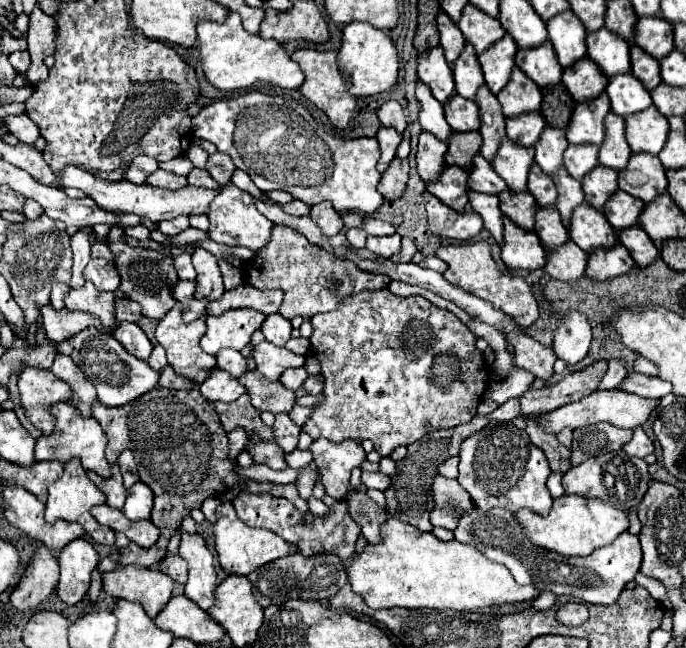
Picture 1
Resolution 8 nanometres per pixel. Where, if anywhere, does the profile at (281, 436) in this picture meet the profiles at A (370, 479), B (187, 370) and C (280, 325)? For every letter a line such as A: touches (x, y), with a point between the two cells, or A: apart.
A: apart
B: apart
C: apart

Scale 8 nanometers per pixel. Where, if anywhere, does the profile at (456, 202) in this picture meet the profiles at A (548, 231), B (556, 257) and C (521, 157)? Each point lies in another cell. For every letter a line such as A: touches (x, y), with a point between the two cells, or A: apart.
A: apart
B: apart
C: apart

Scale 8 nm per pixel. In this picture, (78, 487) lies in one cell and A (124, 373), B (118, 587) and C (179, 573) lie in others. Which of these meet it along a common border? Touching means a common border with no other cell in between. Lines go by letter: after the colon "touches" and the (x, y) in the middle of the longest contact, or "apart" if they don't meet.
A: apart
B: apart
C: apart

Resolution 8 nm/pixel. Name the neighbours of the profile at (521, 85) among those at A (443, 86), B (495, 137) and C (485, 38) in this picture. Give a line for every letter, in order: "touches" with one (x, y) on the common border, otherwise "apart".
A: apart
B: touches (500, 106)
C: apart

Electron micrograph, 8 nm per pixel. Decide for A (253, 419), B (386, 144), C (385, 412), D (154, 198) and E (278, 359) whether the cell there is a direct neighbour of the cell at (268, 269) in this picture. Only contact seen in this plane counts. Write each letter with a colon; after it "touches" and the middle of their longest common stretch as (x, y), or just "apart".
A: apart
B: apart
C: touches (344, 297)
D: apart
E: apart

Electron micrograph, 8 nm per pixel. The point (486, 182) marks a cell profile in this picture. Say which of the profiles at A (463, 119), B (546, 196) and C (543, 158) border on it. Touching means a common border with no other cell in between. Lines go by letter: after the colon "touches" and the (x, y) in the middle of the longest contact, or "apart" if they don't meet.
A: apart
B: apart
C: apart

